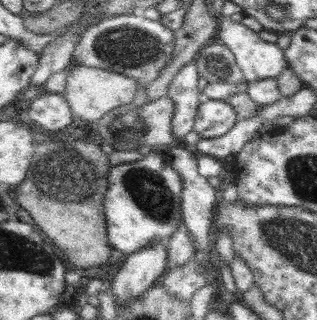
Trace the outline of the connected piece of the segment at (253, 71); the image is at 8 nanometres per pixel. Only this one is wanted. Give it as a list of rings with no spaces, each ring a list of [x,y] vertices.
[[[228,16],[218,17],[215,41],[228,46],[246,83],[276,79],[287,67],[285,53],[277,44],[264,41],[258,33]]]

